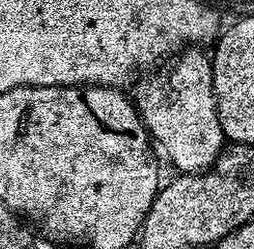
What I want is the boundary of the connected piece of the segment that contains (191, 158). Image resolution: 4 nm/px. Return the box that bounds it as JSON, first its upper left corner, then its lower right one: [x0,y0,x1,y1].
[133,47,226,173]

